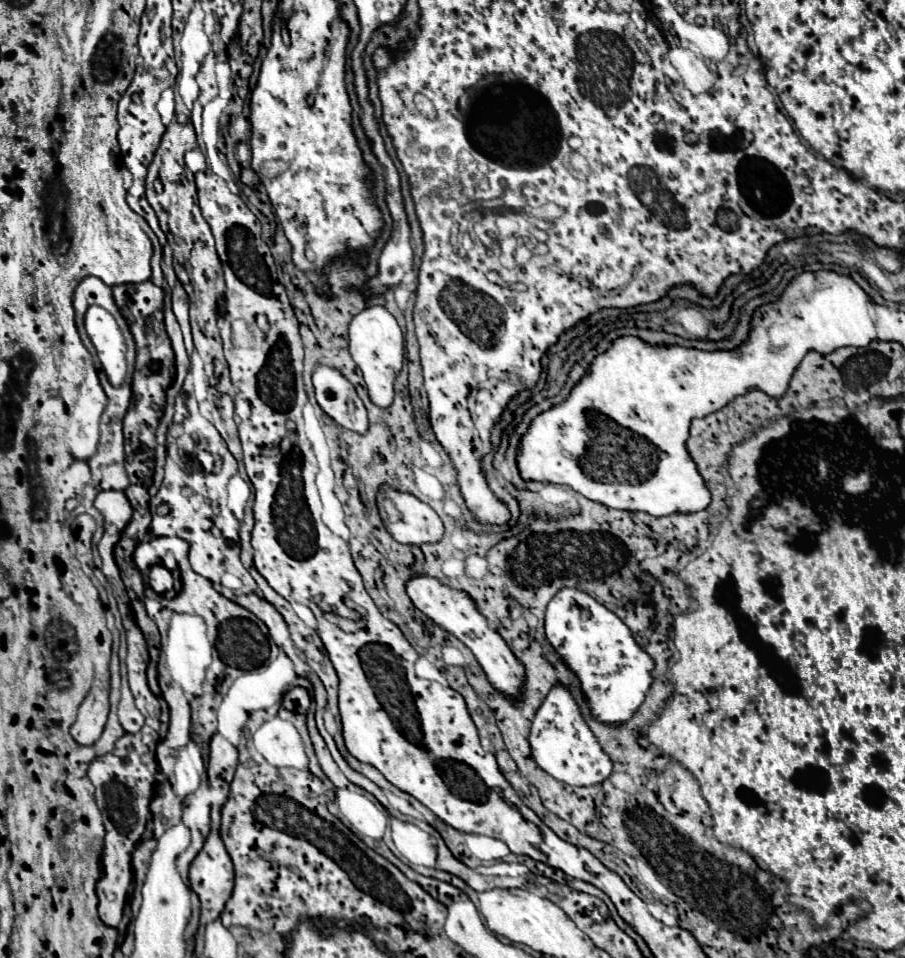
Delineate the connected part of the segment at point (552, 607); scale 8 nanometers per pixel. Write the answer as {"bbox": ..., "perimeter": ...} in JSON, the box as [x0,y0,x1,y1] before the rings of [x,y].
{"bbox":[545,588,653,726],"perimeter":[[[563,588],[547,606],[545,634],[555,652],[563,658],[563,664],[577,674],[581,692],[597,722],[613,726],[633,718],[653,682],[653,660],[613,612],[589,594]]]}

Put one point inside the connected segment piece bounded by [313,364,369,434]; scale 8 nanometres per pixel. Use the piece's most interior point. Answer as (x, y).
(336, 396)

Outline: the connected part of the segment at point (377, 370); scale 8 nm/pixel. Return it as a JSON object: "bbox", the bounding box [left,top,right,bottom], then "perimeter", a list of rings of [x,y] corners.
{"bbox":[349,306,405,408],"perimeter":[[[369,306],[359,312],[349,324],[349,352],[363,374],[367,384],[369,400],[379,406],[387,408],[393,402],[393,382],[401,372],[403,356],[405,356],[405,340],[397,320],[389,314],[383,306]]]}

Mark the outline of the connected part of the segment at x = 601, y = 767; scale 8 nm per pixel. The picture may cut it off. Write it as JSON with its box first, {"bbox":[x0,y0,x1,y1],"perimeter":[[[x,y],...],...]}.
{"bbox":[529,688,609,786],"perimeter":[[[553,688],[541,708],[537,710],[537,716],[531,726],[529,744],[535,762],[553,778],[571,784],[571,786],[593,786],[603,782],[609,772],[609,758],[603,754],[601,746],[597,744],[595,736],[591,734],[589,726],[583,722],[579,708],[567,688]]]}

